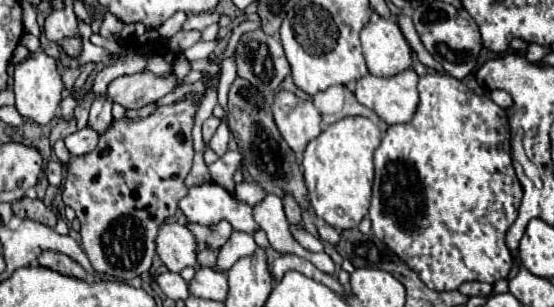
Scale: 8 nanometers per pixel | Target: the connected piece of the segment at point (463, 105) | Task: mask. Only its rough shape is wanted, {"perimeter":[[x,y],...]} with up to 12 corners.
{"perimeter":[[426,74],[372,234],[432,290],[508,276],[506,114]]}

